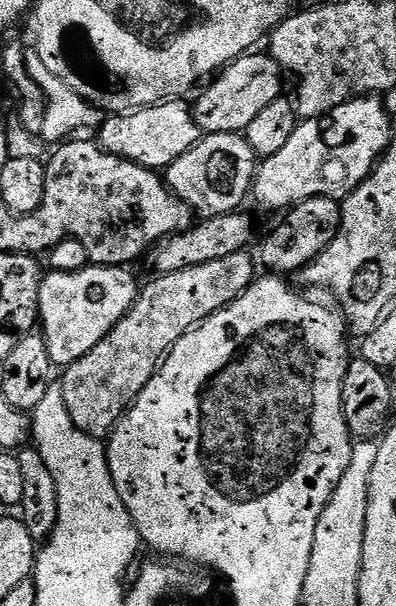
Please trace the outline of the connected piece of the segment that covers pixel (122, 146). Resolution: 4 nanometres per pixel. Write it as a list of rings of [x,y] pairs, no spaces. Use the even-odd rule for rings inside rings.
[[[165,100],[153,106],[137,106],[127,112],[116,112],[105,117],[98,127],[99,145],[109,154],[117,154],[150,170],[163,171],[202,136],[192,115],[191,105],[187,101],[180,101],[184,100]]]

